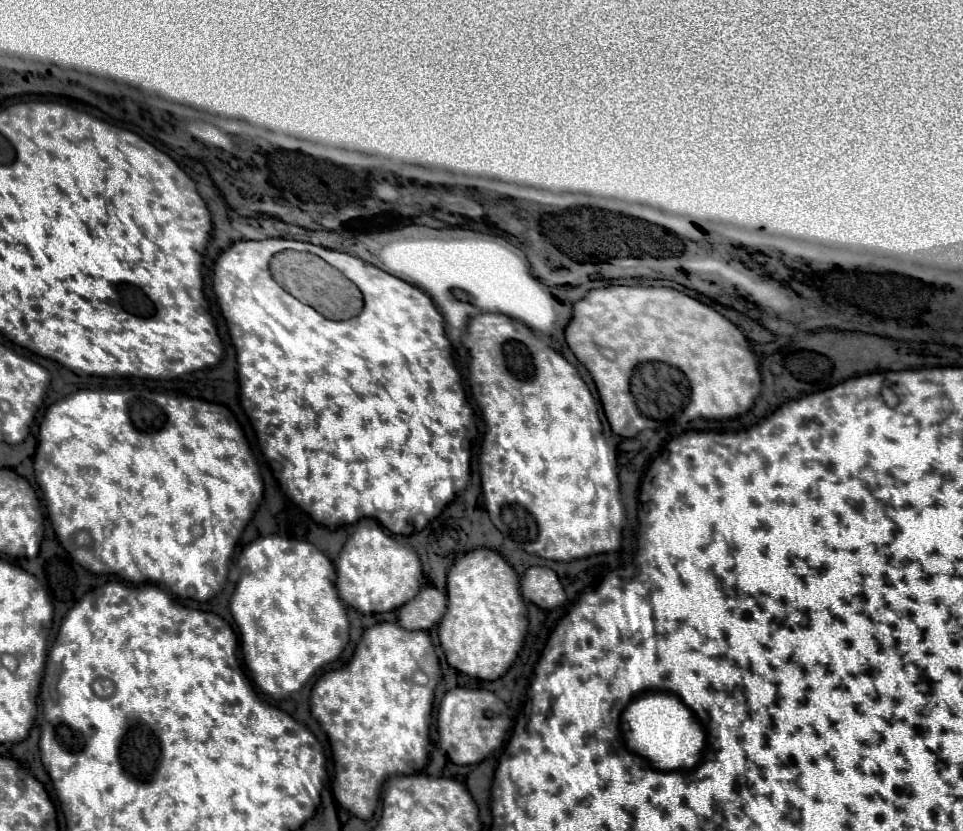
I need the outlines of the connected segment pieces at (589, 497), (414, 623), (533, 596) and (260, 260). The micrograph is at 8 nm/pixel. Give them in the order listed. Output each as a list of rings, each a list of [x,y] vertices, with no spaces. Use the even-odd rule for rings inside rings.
[[[479,313],[473,317],[463,345],[471,353],[469,381],[475,383],[473,397],[487,427],[479,465],[485,509],[491,523],[525,553],[551,561],[573,561],[617,551],[625,523],[615,471],[617,450],[606,443],[595,399],[577,369],[563,355],[537,339],[521,321],[499,313]]]
[[[423,587],[409,603],[399,609],[399,625],[409,631],[429,631],[447,609],[447,595],[435,587]]]
[[[529,567],[521,579],[521,593],[539,609],[555,609],[565,603],[565,591],[555,571],[547,567]]]
[[[263,239],[263,241],[237,241],[237,243],[233,243],[227,251],[221,253],[221,257],[215,263],[213,289],[217,293],[218,305],[225,321],[227,321],[227,327],[231,331],[231,341],[237,349],[241,405],[253,423],[259,447],[261,447],[267,461],[281,463],[283,469],[278,477],[281,491],[305,513],[309,513],[315,523],[329,527],[329,529],[335,529],[341,523],[355,523],[363,517],[373,517],[383,527],[387,527],[393,535],[411,535],[411,533],[421,531],[429,521],[433,521],[443,511],[443,507],[459,491],[465,489],[471,476],[471,441],[465,437],[476,437],[478,430],[473,430],[477,429],[476,423],[473,421],[473,409],[469,407],[469,403],[465,399],[465,392],[461,387],[461,377],[453,365],[453,359],[451,359],[451,345],[449,345],[449,339],[445,337],[443,317],[435,309],[433,301],[421,289],[381,271],[379,267],[375,267],[371,263],[365,263],[359,257],[331,251],[325,247],[317,247],[317,245],[303,243],[303,241],[291,241],[291,239]],[[285,249],[315,253],[321,259],[325,259],[329,265],[337,267],[361,291],[364,301],[361,313],[357,317],[347,319],[347,321],[329,321],[329,319],[321,317],[309,305],[301,303],[293,295],[289,295],[283,287],[279,287],[269,273],[269,261],[275,253],[285,251]]]

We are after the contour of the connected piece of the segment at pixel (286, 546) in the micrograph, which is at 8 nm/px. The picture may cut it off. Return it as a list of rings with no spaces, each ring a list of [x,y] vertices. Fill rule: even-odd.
[[[269,535],[243,547],[237,559],[241,579],[231,597],[231,615],[241,633],[241,651],[255,685],[275,701],[299,691],[323,665],[335,661],[349,643],[349,621],[335,589],[333,563],[309,541]]]

